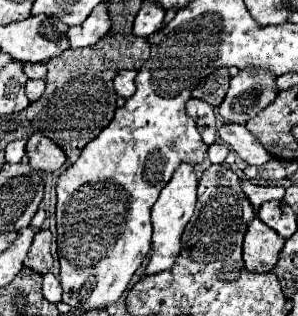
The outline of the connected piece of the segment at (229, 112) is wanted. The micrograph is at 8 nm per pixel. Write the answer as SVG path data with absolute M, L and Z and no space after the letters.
M240 71L236 77L230 79L230 89L222 105L216 109L218 115L228 123L250 121L260 109L264 109L278 95L274 81L276 75L272 73Z

